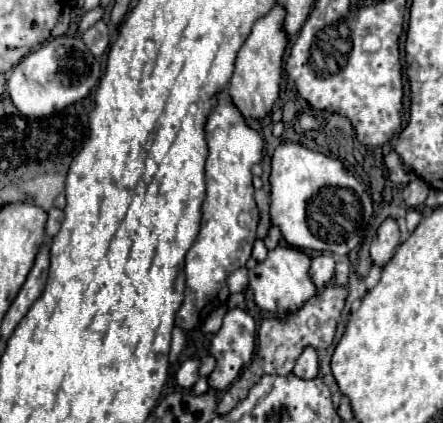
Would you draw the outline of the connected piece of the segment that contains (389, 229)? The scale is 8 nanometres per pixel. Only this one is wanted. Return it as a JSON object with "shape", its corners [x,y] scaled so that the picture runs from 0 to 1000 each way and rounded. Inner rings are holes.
{"shape":[[[878,513],[878,518],[869,518],[860,527],[860,537],[851,541],[851,556],[847,556],[842,574],[837,574],[837,612],[842,612],[842,622],[865,631],[887,608],[901,574],[905,574],[901,532],[896,532],[896,522],[887,513]]]}

